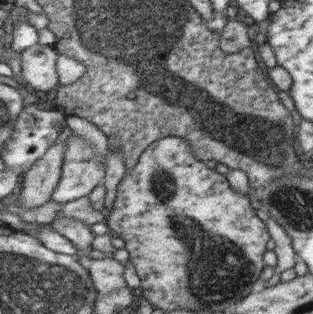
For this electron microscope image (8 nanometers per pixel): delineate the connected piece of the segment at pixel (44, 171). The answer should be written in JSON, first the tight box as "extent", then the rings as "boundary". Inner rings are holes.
{"extent":[16,133,65,209],"boundary":[[[64,133],[55,139],[55,143],[51,144],[51,147],[47,148],[41,159],[37,159],[27,169],[16,201],[18,206],[29,209],[41,206],[51,199],[51,193],[61,178],[65,146]]]}

